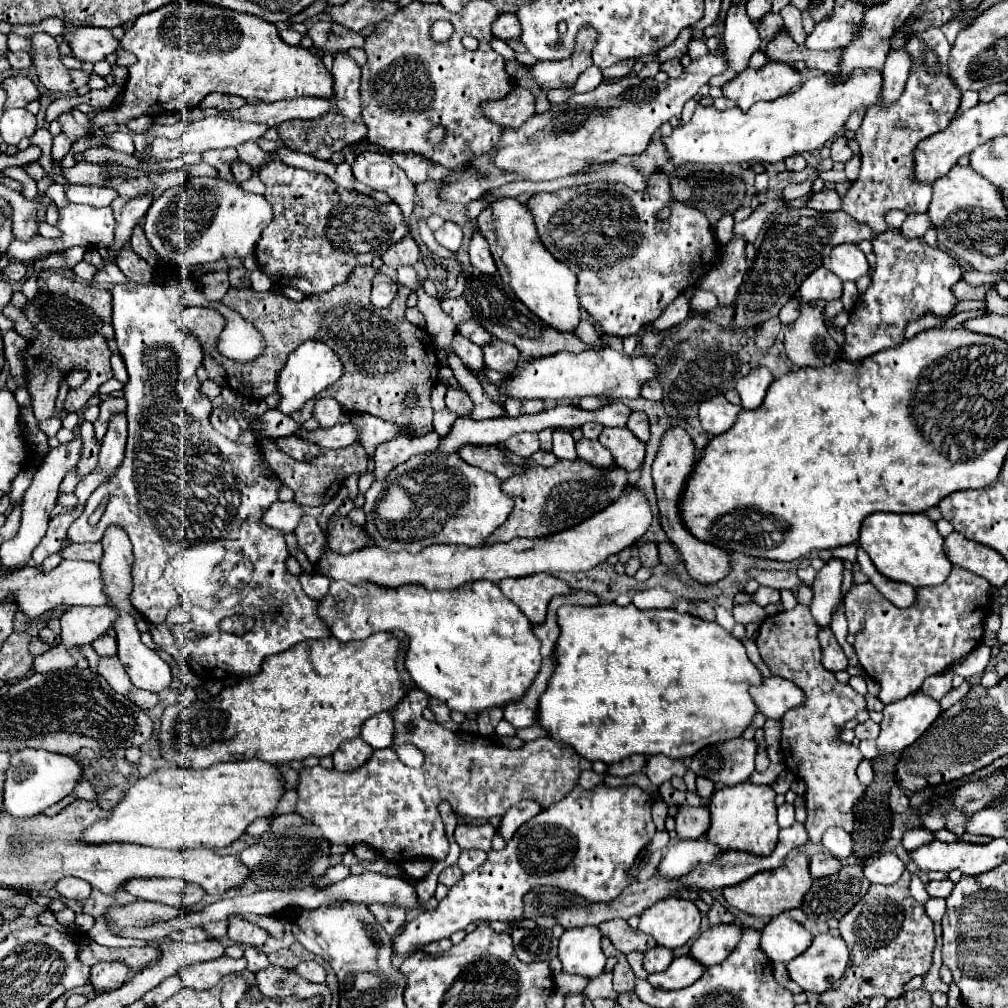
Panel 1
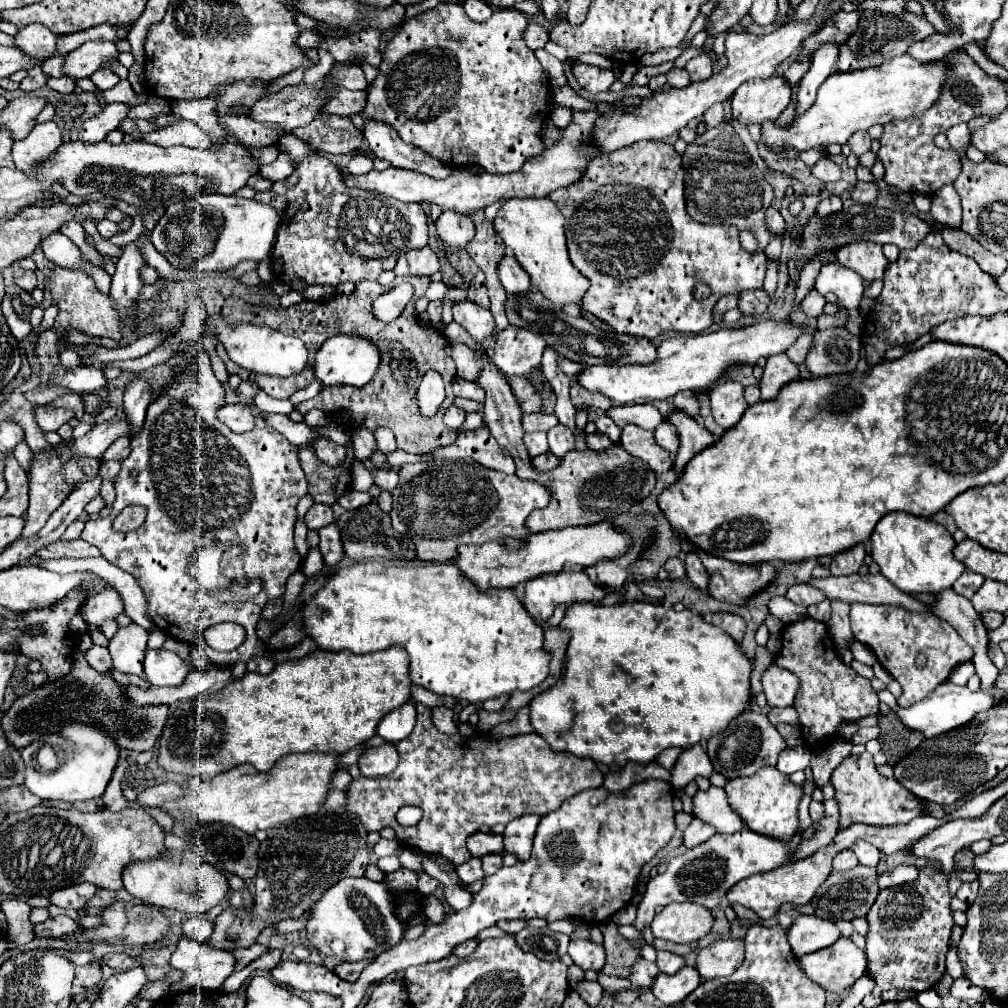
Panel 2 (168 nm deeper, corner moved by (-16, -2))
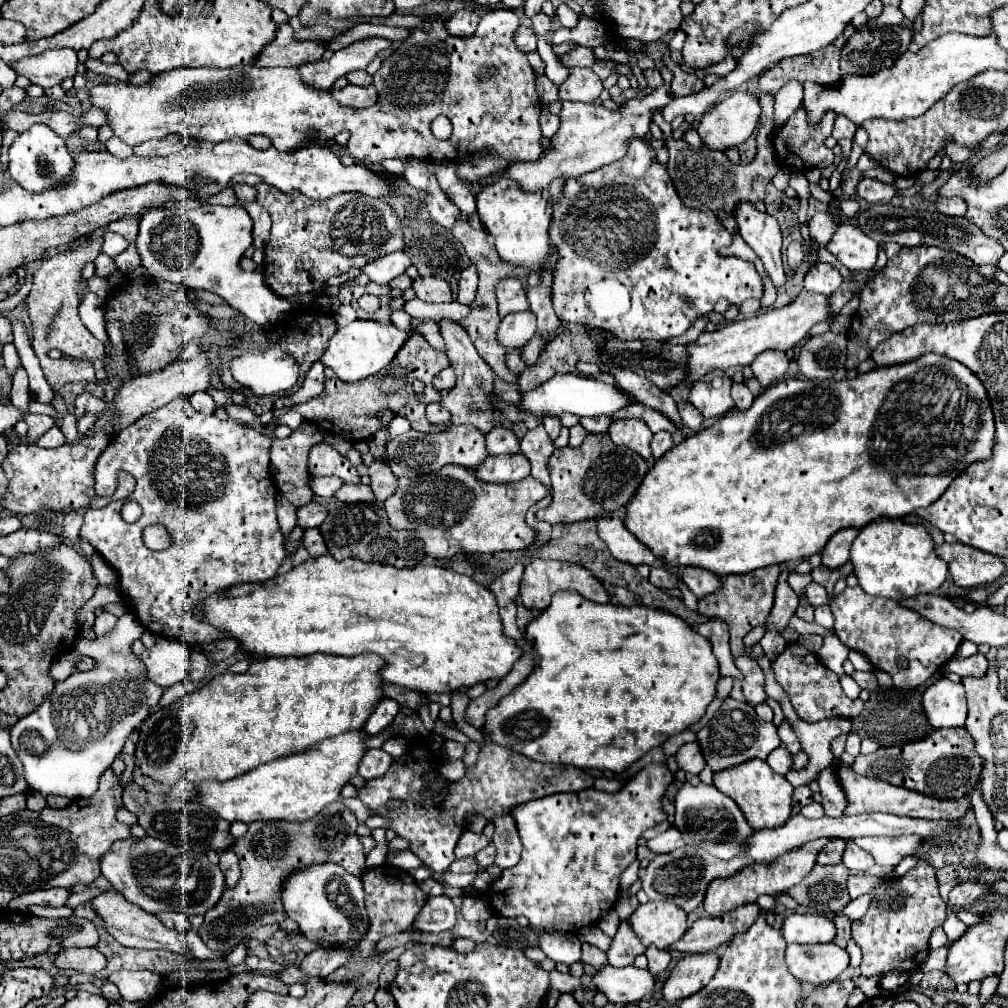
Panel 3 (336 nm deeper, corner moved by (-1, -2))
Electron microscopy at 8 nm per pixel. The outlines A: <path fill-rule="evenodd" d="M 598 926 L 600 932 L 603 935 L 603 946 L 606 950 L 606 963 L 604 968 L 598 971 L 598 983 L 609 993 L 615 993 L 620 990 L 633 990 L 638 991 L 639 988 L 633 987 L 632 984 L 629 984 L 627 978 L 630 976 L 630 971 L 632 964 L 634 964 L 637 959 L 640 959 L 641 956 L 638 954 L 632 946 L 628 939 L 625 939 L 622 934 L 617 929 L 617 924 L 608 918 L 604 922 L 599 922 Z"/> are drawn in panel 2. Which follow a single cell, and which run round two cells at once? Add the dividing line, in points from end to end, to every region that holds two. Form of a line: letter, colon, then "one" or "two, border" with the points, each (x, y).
A: two, border (600, 970), (607, 974), (626, 978)

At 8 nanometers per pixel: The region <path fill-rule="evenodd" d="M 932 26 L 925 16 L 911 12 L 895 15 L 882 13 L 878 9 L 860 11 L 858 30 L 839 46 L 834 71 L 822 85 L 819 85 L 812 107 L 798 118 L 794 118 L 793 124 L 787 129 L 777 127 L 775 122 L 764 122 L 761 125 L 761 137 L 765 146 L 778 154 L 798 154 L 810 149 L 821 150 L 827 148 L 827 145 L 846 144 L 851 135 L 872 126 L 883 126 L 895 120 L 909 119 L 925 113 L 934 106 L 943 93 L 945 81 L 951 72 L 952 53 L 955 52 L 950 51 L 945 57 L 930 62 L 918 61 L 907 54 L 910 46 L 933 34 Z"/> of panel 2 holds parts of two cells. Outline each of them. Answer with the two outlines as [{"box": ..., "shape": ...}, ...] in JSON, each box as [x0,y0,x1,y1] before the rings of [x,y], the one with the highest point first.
[{"box":[834,9,934,72],"shape":[[[864,9],[860,11],[858,30],[839,46],[834,70],[850,72],[881,66],[888,59],[907,54],[909,47],[914,43],[930,37],[934,32],[932,26],[925,16],[911,12],[895,15],[882,13],[878,9]]]},{"box":[761,51,954,154],"shape":[[[950,51],[937,61],[921,62],[904,54],[888,59],[875,68],[850,72],[834,70],[819,85],[812,107],[794,118],[789,128],[777,127],[775,122],[764,122],[761,125],[762,140],[765,146],[778,154],[798,154],[810,149],[825,149],[827,145],[843,145],[854,133],[872,126],[919,116],[933,107],[943,93],[954,52]]]}]

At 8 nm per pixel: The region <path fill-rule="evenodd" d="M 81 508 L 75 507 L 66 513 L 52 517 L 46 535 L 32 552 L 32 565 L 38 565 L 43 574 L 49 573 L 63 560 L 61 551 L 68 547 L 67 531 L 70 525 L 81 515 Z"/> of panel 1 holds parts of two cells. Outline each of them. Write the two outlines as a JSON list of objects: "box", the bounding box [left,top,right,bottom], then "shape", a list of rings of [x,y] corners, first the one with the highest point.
[{"box":[32,507,81,565],"shape":[[[75,507],[66,513],[60,513],[60,515],[50,519],[46,535],[44,535],[40,544],[32,552],[32,565],[42,564],[46,557],[59,550],[61,542],[67,539],[67,531],[70,525],[80,517],[81,510],[81,508]]]},{"box":[38,540,70,574],"shape":[[[68,540],[61,542],[61,547],[59,547],[59,550],[56,550],[54,553],[51,553],[50,556],[44,559],[42,564],[38,565],[39,571],[45,574],[56,568],[63,560],[63,555],[61,555],[61,551],[63,551],[65,547],[68,547],[69,543],[70,541]]]}]

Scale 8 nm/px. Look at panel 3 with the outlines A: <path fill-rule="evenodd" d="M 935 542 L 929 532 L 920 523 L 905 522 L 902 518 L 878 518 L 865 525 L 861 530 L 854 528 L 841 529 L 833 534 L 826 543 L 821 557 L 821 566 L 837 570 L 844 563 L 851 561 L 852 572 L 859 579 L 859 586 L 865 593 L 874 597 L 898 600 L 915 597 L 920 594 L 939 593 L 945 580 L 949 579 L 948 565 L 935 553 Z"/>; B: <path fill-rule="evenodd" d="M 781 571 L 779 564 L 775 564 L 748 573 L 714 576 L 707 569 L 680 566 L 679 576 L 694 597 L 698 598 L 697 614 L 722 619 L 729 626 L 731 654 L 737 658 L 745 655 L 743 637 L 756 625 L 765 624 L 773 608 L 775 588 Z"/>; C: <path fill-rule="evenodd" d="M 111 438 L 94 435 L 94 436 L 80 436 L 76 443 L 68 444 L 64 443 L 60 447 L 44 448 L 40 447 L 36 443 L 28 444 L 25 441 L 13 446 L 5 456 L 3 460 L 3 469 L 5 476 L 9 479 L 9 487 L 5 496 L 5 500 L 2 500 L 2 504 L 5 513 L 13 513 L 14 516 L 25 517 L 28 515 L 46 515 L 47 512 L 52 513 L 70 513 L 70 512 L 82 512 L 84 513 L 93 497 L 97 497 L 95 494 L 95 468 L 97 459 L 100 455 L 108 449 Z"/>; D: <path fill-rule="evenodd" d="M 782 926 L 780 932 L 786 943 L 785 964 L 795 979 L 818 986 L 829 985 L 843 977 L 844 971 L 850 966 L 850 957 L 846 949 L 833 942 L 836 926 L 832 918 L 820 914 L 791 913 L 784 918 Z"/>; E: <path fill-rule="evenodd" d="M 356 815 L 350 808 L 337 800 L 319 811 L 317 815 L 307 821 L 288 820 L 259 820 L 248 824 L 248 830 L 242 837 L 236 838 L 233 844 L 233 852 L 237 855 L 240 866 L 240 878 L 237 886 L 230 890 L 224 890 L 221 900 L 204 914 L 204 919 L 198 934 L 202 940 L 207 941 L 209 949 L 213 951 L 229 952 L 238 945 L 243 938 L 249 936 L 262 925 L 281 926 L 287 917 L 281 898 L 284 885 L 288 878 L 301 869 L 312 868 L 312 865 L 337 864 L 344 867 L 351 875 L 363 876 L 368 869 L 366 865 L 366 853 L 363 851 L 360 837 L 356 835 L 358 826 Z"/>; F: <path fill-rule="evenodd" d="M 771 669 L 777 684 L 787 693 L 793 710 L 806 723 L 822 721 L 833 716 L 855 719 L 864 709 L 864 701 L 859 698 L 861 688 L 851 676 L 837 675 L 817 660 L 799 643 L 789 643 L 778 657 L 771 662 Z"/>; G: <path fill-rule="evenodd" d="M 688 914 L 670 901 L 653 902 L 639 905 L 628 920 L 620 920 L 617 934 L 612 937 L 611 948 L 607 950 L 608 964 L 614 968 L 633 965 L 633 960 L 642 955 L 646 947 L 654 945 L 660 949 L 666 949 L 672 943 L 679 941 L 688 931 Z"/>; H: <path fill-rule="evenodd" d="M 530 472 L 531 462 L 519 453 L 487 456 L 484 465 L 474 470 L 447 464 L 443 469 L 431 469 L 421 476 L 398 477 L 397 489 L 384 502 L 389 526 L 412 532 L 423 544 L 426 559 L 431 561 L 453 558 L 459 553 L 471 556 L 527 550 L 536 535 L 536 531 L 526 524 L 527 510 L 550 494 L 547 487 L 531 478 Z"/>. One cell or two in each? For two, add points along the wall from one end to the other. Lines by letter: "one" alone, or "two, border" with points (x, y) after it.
A: two, border (859, 530), (850, 544), (850, 560)
B: two, border (719, 576), (719, 587), (698, 598)
C: one
D: two, border (832, 942), (789, 943), (786, 946)
E: one
F: two, border (840, 676), (838, 681), (842, 691), (850, 698), (858, 698)
G: two, border (628, 919), (633, 933), (645, 948)
H: two, border (474, 470), (473, 472), (482, 480), (496, 483), (511, 482), (530, 476)

